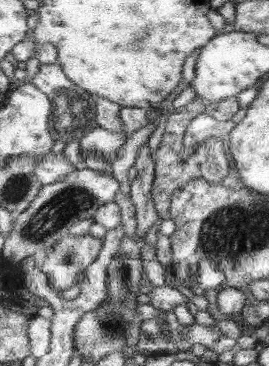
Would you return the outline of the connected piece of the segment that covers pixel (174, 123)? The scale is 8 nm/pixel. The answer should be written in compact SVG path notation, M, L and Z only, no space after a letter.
M194 98L184 107L168 113L165 131L162 141L156 151L156 178L152 187L152 198L154 199L157 211L163 220L171 218L172 197L184 185L187 185L192 179L203 177L209 183L221 183L226 179L232 170L233 162L231 153L228 150L229 145L225 145L222 140L209 139L203 145L193 149L193 155L187 160L182 160L182 147L184 147L184 139L186 131L189 129L191 122L201 114L211 114L218 120L233 119L235 113L241 109L238 98L230 98L229 100L212 103L201 98Z

